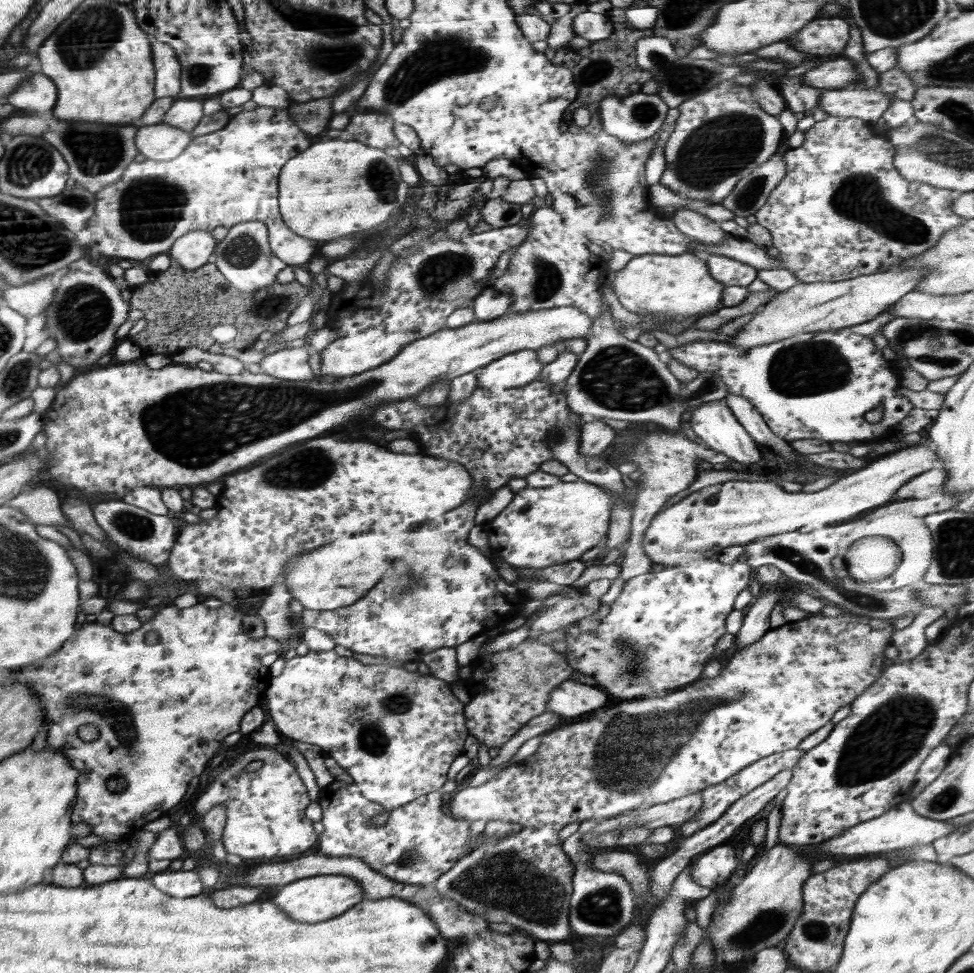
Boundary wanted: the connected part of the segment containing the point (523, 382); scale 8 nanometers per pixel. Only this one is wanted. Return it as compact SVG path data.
M524 349L505 354L477 369L477 385L486 391L526 386L538 378L542 369L543 364L538 360L537 352Z

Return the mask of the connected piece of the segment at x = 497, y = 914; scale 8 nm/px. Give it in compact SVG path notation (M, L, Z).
M520 829L518 832L509 834L504 838L497 841L486 841L485 843L479 843L479 845L471 850L467 855L460 857L460 860L454 864L454 866L447 870L442 876L439 876L433 883L435 889L443 897L451 898L456 902L459 902L468 912L485 918L488 922L504 922L504 924L512 924L514 927L526 930L534 940L541 940L546 942L564 941L568 934L570 934L571 926L569 923L569 904L573 893L573 876L575 875L575 866L571 863L571 860L567 857L567 854L563 851L562 839L556 836L560 840L560 846L542 846L542 840L540 840L540 832L532 829Z

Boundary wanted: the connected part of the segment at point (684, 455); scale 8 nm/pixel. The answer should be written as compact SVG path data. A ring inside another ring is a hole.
M642 431L642 435L637 437L635 446L623 456L624 462L630 461L637 466L637 470L642 471L642 477L638 480L638 493L636 493L635 505L631 519L631 535L629 536L630 546L625 549L624 561L619 577L622 580L630 580L638 575L647 573L652 568L652 561L642 550L642 539L646 529L650 527L650 522L660 511L663 505L679 492L686 490L694 483L694 479L700 471L698 462L705 460L710 464L722 464L728 457L718 453L708 446L702 446L690 441L682 432L669 434L668 431L648 432Z

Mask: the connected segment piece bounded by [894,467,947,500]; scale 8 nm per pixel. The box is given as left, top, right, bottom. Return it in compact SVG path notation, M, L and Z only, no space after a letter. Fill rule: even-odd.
M941 467L931 468L926 472L908 480L906 486L902 486L894 500L904 500L904 498L929 498L935 493L940 493L944 487L944 480L947 478L947 471Z

